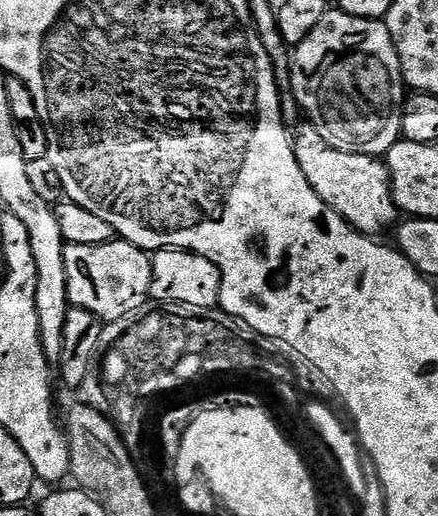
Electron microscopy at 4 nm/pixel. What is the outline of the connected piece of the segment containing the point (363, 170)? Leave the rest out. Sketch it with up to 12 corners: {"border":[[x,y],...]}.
{"border":[[293,135],[300,172],[349,226],[399,221],[385,161]]}

